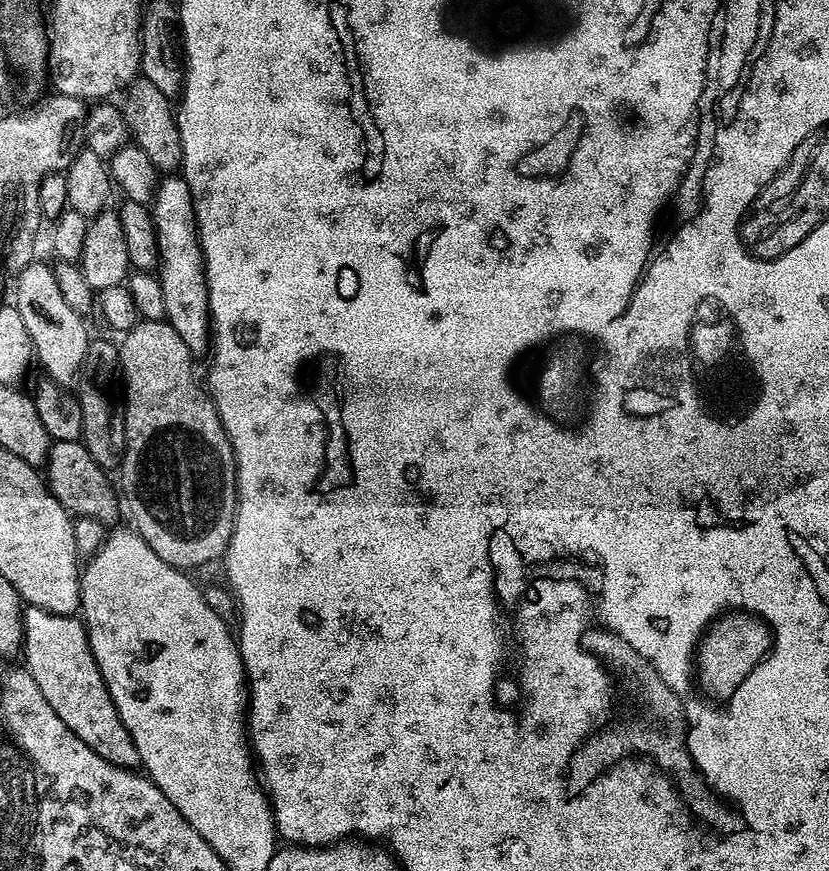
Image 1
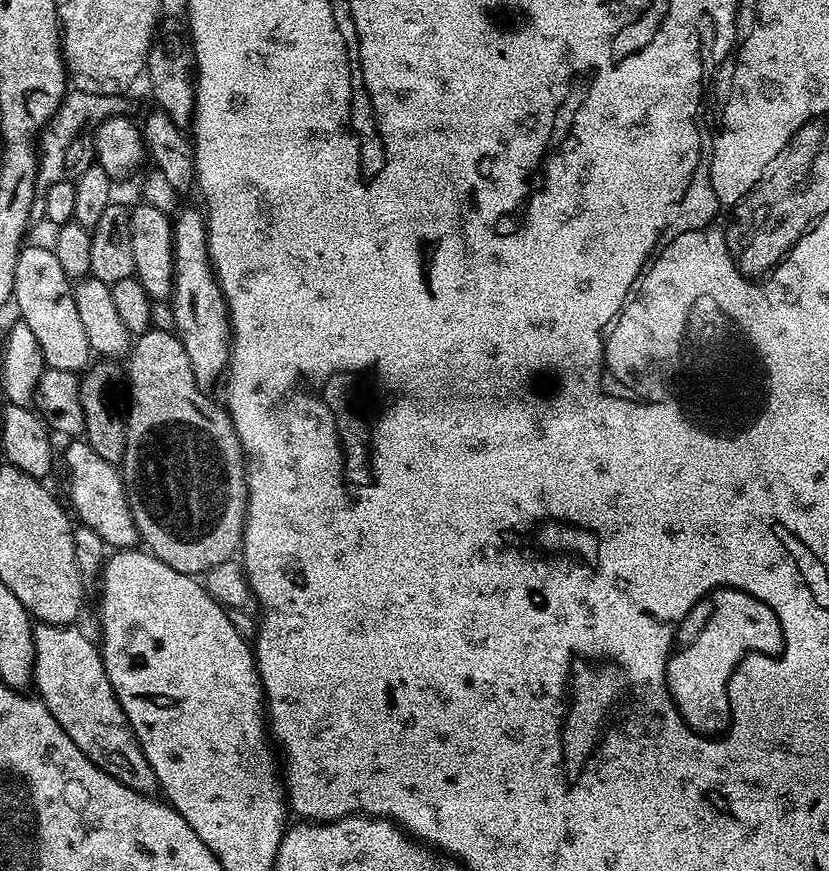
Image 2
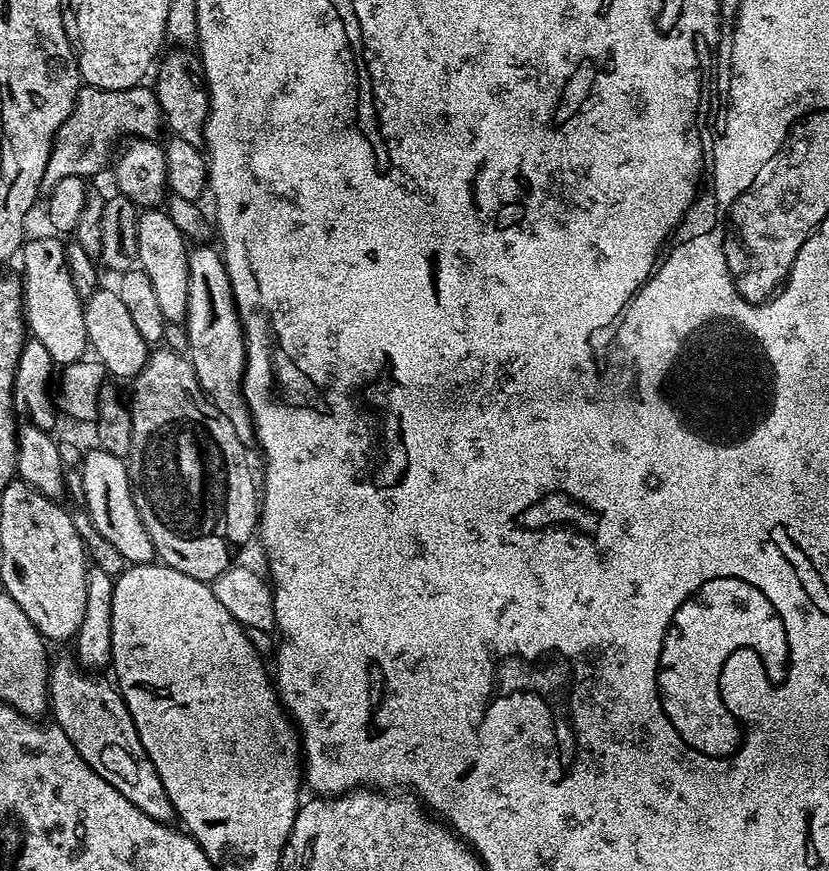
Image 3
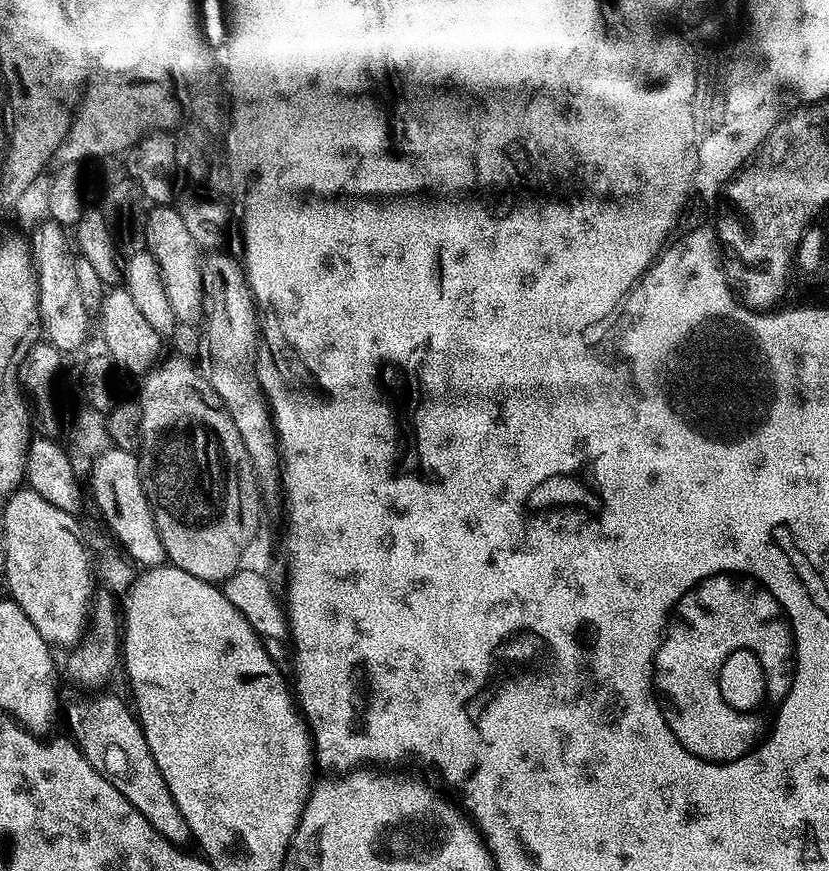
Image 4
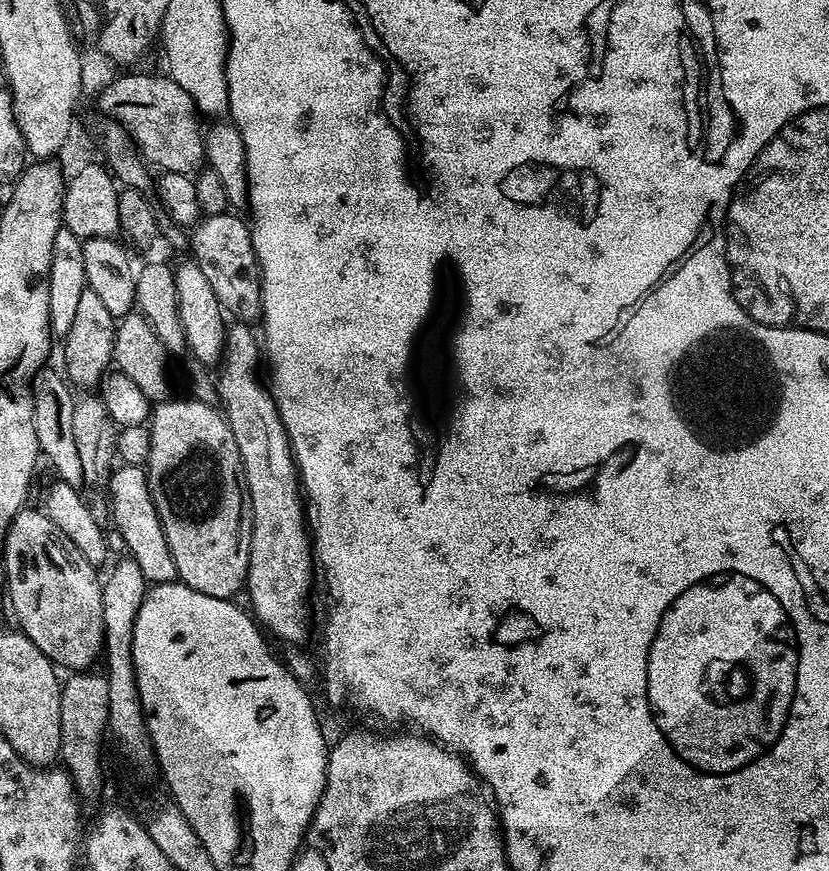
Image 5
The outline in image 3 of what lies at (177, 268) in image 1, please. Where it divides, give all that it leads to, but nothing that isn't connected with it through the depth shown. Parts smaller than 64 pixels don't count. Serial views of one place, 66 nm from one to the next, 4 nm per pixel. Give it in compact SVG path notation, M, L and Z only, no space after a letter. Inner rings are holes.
M196 246L189 251L189 296L187 302L188 344L192 347L190 359L192 368L196 372L198 382L208 399L218 406L230 418L238 438L246 442L251 441L254 436L254 425L252 422L252 411L248 409L248 402L242 385L245 383L246 369L248 366L248 346L242 323L242 312L236 309L236 296L232 293L232 276L223 255L208 246Z

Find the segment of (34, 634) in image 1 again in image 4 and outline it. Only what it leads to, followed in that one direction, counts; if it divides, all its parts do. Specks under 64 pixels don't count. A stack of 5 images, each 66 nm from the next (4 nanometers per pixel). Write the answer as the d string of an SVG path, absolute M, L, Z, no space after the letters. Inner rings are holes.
M93 695L93 700L84 700L68 708L71 735L80 753L96 772L104 773L114 790L118 790L118 794L122 794L162 838L177 846L186 845L192 840L192 831L186 818L182 818L182 810L178 810L178 802L174 802L170 794L170 786L166 786L166 778L162 778L162 770L158 770L158 762L154 762L154 754L150 754L139 719L118 697L104 695Z

